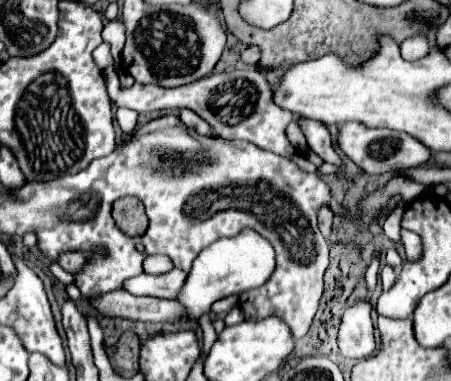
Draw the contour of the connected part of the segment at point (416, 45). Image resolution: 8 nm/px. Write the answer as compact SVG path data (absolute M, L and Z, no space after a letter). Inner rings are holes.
M410 37L400 45L402 59L416 61L428 53L428 39L426 37Z

